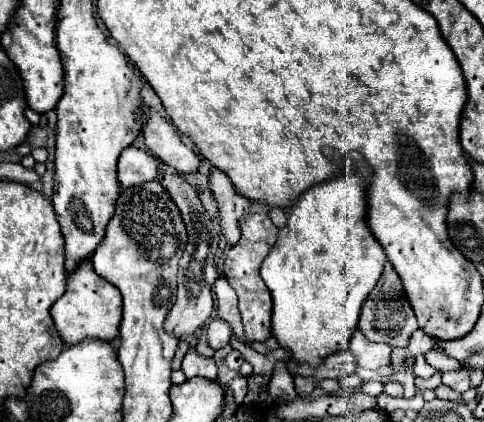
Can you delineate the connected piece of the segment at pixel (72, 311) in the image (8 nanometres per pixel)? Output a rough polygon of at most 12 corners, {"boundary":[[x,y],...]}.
{"boundary":[[83,259],[51,315],[65,345],[113,341],[117,287]]}

